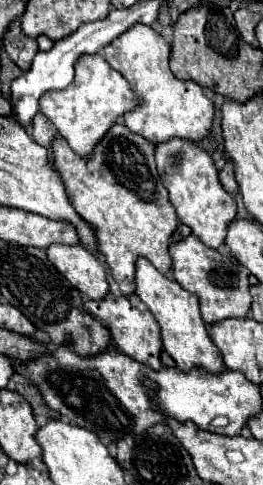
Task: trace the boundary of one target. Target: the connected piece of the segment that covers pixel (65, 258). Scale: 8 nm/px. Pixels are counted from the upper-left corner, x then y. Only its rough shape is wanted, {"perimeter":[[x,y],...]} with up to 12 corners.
{"perimeter":[[54,244],[50,262],[90,300],[108,292],[104,264],[84,246]]}

